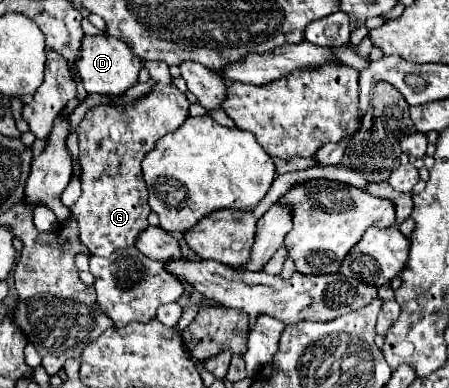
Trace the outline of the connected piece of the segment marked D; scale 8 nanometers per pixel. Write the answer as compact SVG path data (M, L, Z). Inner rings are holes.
M85 35L81 39L81 59L77 61L77 71L87 93L119 95L137 83L137 75L141 67L143 67L141 59L135 57L121 39L109 35Z

